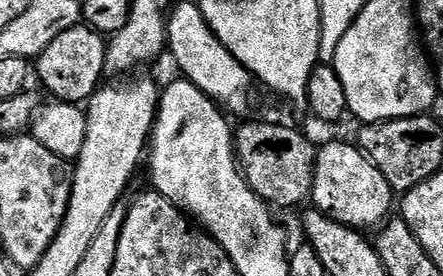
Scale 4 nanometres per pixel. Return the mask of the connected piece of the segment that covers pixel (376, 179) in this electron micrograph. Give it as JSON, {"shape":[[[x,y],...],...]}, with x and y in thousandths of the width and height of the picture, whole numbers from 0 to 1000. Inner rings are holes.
{"shape":[[[740,514],[713,547],[709,667],[702,743],[736,783],[763,797],[763,812],[797,819],[801,833],[831,841],[837,819],[856,822],[876,801],[889,761],[889,696],[871,667],[871,638],[844,609],[844,594],[813,547],[810,525],[786,514]]]}

